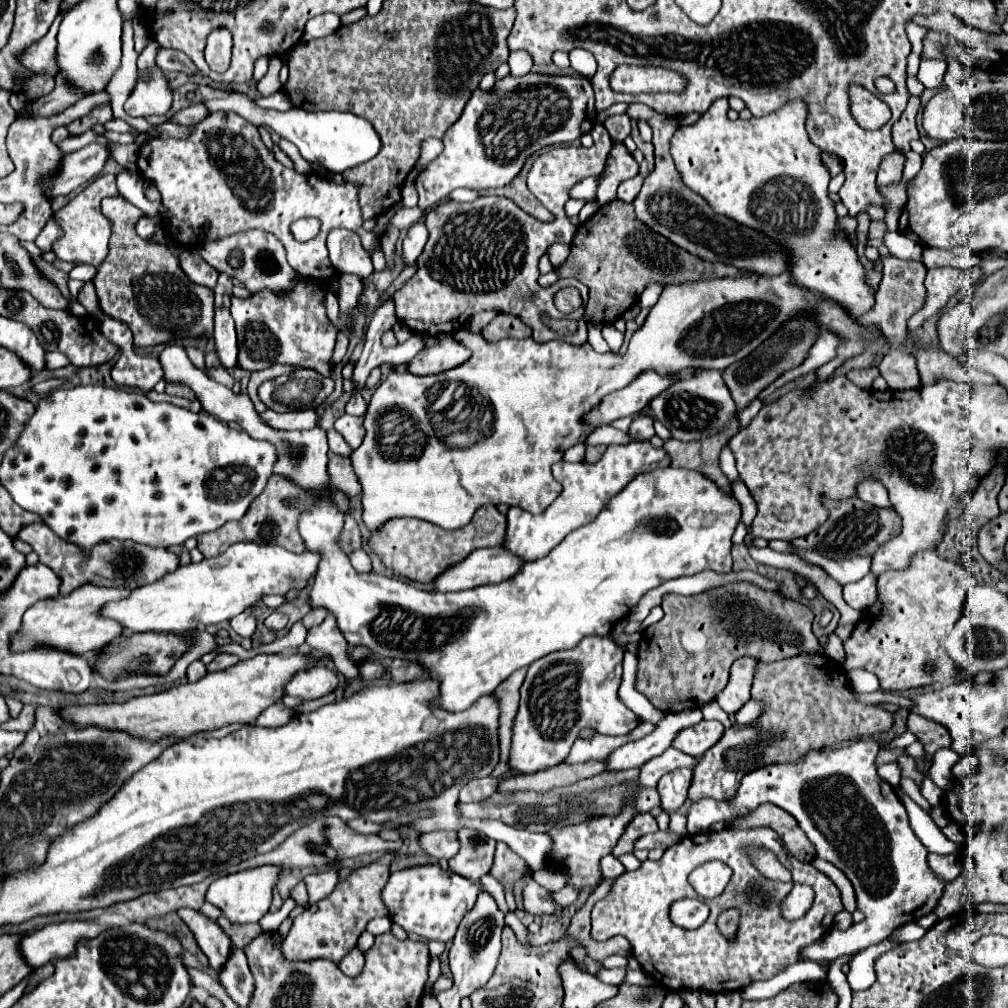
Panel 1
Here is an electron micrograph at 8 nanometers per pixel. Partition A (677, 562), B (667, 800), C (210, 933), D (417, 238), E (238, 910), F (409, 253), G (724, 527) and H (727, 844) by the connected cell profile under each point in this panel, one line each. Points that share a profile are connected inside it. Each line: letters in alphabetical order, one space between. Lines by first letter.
A G
B
C
D F
E
H

